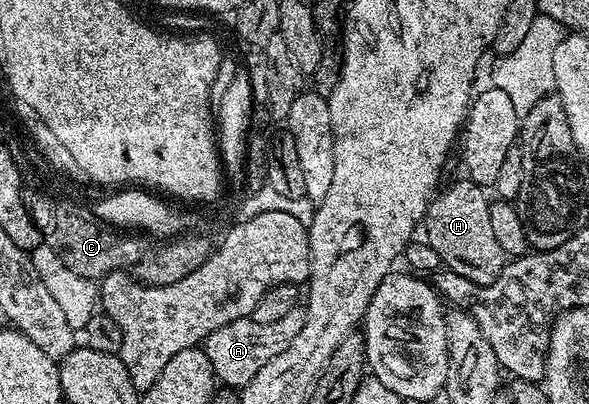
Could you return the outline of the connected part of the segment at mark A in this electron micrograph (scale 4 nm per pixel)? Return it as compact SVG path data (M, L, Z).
M293 313L272 324L258 324L253 318L234 320L218 328L218 332L210 332L210 336L204 339L202 348L214 368L217 383L228 388L243 388L250 379L258 376L258 368L262 368L266 360L278 356L278 352L288 347L290 340L294 340L300 331L300 323L301 319Z

